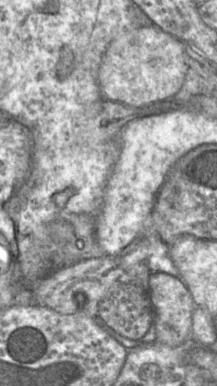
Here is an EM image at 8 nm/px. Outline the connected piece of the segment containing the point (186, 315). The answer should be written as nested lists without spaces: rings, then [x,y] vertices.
[[[161,272],[150,273],[149,287],[156,341],[172,347],[184,345],[191,339],[192,315],[196,306],[190,291],[180,278]]]

